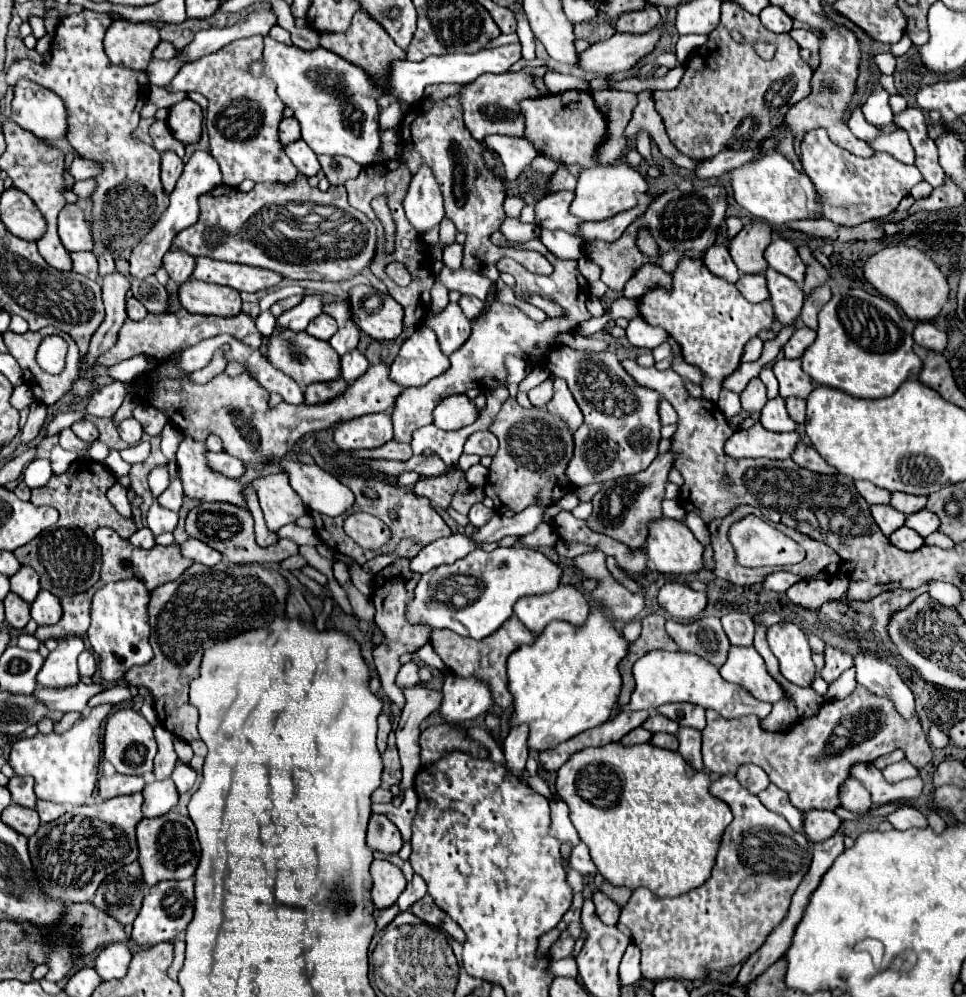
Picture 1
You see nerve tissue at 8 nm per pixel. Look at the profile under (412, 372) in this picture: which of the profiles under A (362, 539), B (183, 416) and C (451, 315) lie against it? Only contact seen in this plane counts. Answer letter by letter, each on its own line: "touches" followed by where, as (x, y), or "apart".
A: apart
B: touches (394, 380)
C: touches (437, 339)

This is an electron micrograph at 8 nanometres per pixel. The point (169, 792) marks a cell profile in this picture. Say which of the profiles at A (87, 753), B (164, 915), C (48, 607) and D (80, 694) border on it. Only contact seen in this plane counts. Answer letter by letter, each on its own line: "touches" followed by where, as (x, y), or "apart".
A: apart
B: apart
C: apart
D: apart

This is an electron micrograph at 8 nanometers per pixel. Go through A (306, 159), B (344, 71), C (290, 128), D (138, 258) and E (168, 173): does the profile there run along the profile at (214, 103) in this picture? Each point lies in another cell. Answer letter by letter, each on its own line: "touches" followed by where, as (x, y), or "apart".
A: touches (290, 160)
B: touches (265, 75)
C: touches (278, 133)
D: touches (218, 165)
E: apart

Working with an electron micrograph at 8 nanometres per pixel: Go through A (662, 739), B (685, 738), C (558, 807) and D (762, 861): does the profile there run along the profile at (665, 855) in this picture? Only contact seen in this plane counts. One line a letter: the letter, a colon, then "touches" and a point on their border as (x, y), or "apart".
A: touches (662, 748)
B: touches (689, 763)
C: touches (570, 819)
D: touches (715, 855)

